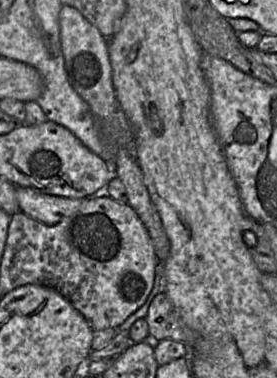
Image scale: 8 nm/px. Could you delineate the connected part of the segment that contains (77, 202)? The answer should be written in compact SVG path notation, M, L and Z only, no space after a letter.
M16 187L20 211L46 225L54 225L80 209L86 198L68 198Z

